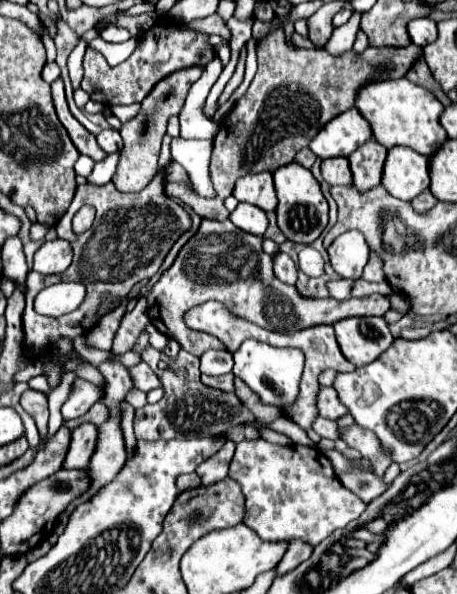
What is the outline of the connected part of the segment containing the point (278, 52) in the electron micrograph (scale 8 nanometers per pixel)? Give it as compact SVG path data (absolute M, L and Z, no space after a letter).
M275 27L259 41L257 63L259 71L249 85L247 93L235 103L235 107L223 119L219 133L213 139L213 155L209 163L209 175L217 197L202 198L187 183L167 183L167 195L191 207L193 213L207 219L225 221L230 212L224 200L231 195L239 177L259 171L275 171L293 161L295 153L309 145L319 129L339 113L347 111L355 103L359 85L369 81L385 81L405 77L407 69L415 63L419 47L367 47L363 53L343 53L343 57L331 57L325 47L317 49L293 49L285 43L285 33Z

